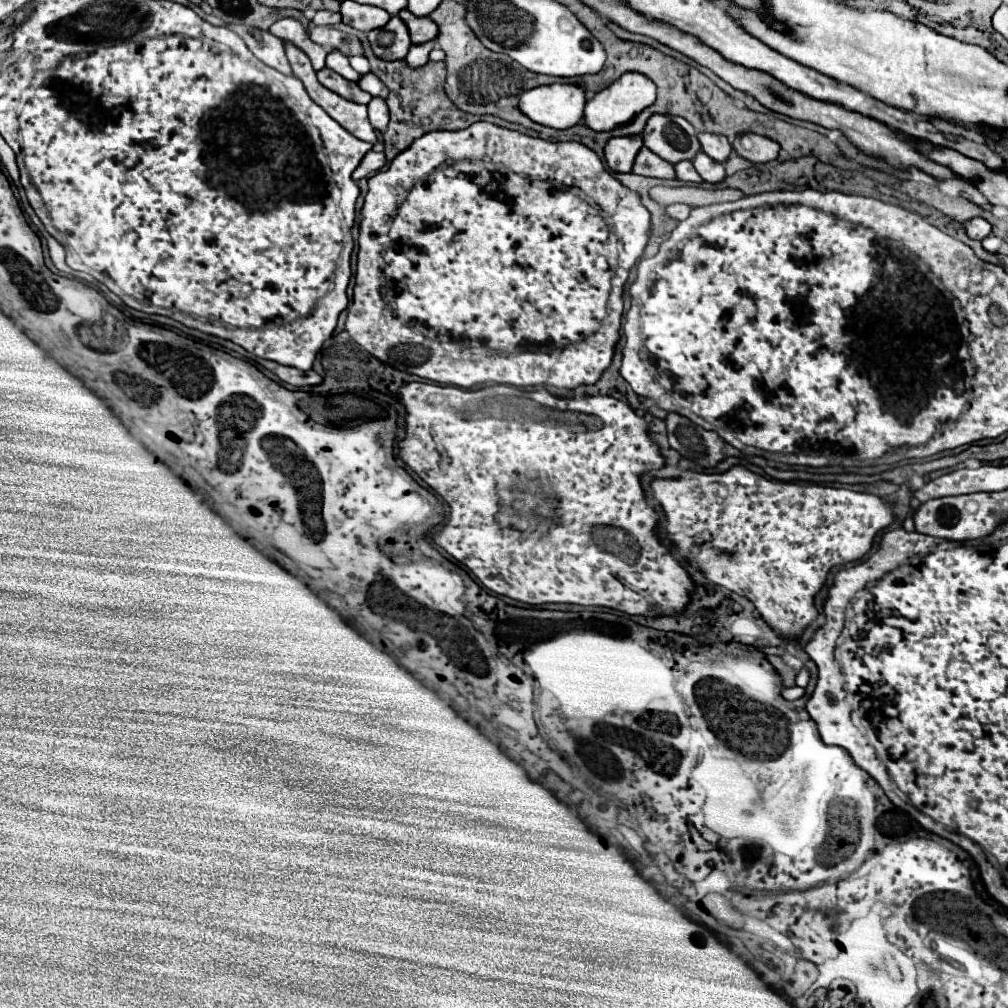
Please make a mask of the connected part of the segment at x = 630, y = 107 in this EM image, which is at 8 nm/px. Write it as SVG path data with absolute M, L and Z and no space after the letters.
M631 71L627 75L621 75L615 79L609 87L595 93L585 107L585 123L595 131L609 131L621 123L631 121L637 113L641 113L645 107L649 107L655 101L655 83L647 79L647 75L639 75L637 71Z

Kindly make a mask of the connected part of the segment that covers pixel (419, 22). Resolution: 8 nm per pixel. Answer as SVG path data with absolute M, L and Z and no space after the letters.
M399 11L399 17L405 21L407 29L411 31L411 41L413 43L425 43L433 37L437 37L437 23L431 21L429 17L427 19L419 19L417 15L411 15L411 11Z

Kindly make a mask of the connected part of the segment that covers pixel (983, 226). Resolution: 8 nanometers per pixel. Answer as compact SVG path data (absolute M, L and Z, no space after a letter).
M975 217L971 221L965 223L965 229L967 229L967 235L971 235L971 239L983 239L987 235L991 235L991 223L985 221L983 217Z

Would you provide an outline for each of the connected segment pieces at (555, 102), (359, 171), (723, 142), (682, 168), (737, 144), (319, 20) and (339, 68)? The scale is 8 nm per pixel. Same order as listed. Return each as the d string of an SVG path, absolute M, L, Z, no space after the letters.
M575 83L539 85L521 95L519 107L535 123L555 129L567 129L583 119L585 85Z
M369 151L369 153L363 157L363 163L359 163L359 167L355 169L353 179L355 179L355 181L359 181L359 179L363 179L363 177L371 175L373 171L379 171L383 165L385 165L385 155L383 155L383 153Z
M699 133L697 139L699 139L699 143L701 143L701 149L703 149L711 159L723 163L723 161L729 157L731 145L729 145L729 139L727 139L727 137L715 135L715 133Z
M691 161L675 163L675 171L677 171L677 179L681 179L681 181L691 181L691 183L701 183L703 181L703 179L699 179L699 173L695 171Z
M737 135L731 145L743 159L747 159L751 163L775 161L777 153L781 149L779 143L775 143L773 139L767 139L763 135Z
M317 11L317 15L313 17L315 25L337 25L341 23L341 15L333 13L333 11Z
M329 51L329 55L327 55L327 67L331 67L335 73L343 75L345 79L359 81L359 73L349 65L349 57L343 55L341 51Z

